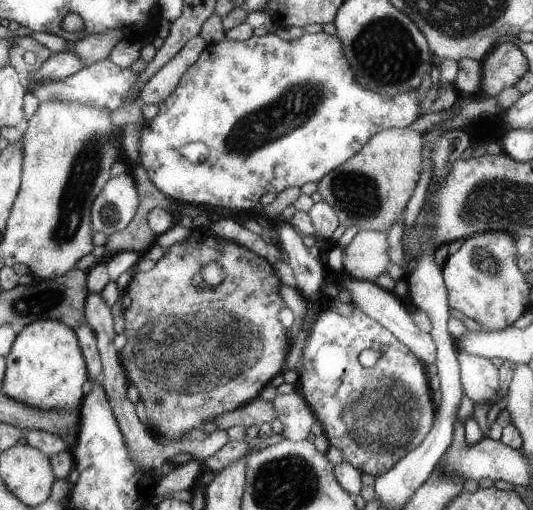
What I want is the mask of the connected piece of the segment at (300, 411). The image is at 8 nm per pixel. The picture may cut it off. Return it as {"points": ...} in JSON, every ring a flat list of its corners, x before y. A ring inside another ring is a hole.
{"points":[[296,391,275,396,271,404,283,425,281,434,284,440,297,442,310,435,310,429,317,419,306,400]]}

